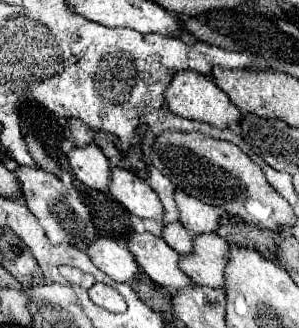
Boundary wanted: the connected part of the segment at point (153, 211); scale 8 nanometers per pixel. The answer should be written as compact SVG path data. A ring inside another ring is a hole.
M113 167L111 195L135 217L163 221L163 205L157 193L131 171Z

